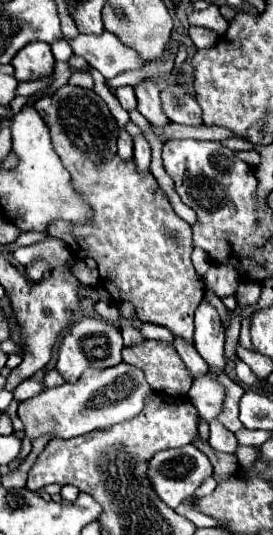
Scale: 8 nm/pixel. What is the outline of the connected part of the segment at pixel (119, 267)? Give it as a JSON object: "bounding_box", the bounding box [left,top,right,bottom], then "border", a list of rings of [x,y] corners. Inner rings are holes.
{"bounding_box":[36,86,204,342],"border":[[[62,86],[56,90],[54,96],[40,98],[36,104],[36,110],[42,114],[46,124],[50,126],[52,144],[62,158],[64,168],[72,174],[74,188],[90,202],[94,208],[94,224],[92,226],[72,226],[66,222],[52,222],[48,228],[50,236],[56,236],[64,240],[76,260],[94,258],[98,262],[98,274],[100,284],[110,292],[114,304],[130,302],[136,310],[136,318],[140,322],[152,322],[166,326],[174,336],[182,336],[188,342],[192,342],[194,334],[194,312],[198,304],[204,298],[204,282],[198,274],[194,274],[190,254],[190,226],[178,218],[172,210],[172,204],[164,190],[160,188],[154,174],[142,174],[138,172],[136,164],[132,160],[122,160],[116,152],[116,140],[118,140],[118,122],[110,114],[106,102],[94,92],[78,86]],[[166,232],[174,232],[176,240],[170,240]]]}

